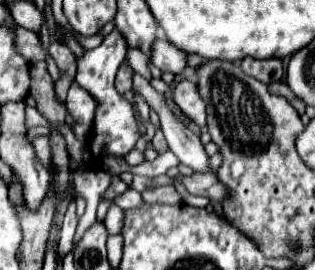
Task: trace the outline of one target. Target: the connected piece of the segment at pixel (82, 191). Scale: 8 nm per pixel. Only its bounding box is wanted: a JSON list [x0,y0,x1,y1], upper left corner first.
[73,170,111,242]

